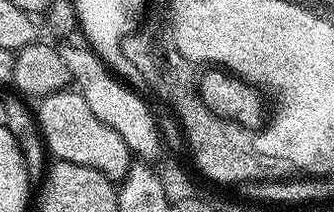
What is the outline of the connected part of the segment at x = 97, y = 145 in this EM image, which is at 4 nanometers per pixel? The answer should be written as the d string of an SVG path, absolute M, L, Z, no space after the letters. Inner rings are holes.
M68 89L47 95L38 107L39 130L43 133L48 152L55 159L73 161L73 165L89 165L89 169L97 169L97 173L105 173L105 177L113 181L126 178L133 166L129 145L125 145L125 141L121 141L120 135L113 133L105 121L97 121L93 109L85 105L85 97L78 90Z

